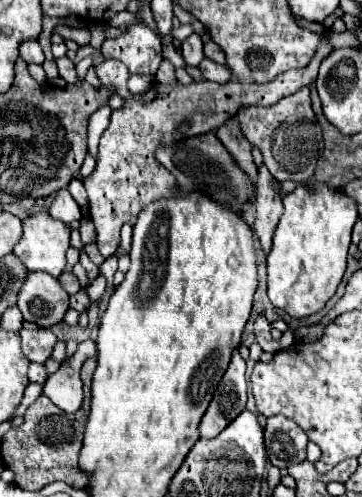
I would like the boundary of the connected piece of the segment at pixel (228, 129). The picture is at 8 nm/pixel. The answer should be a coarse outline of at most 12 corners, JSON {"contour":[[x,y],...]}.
{"contour":[[237,119],[217,129],[217,137],[245,171],[255,191],[257,165],[251,143]]}

